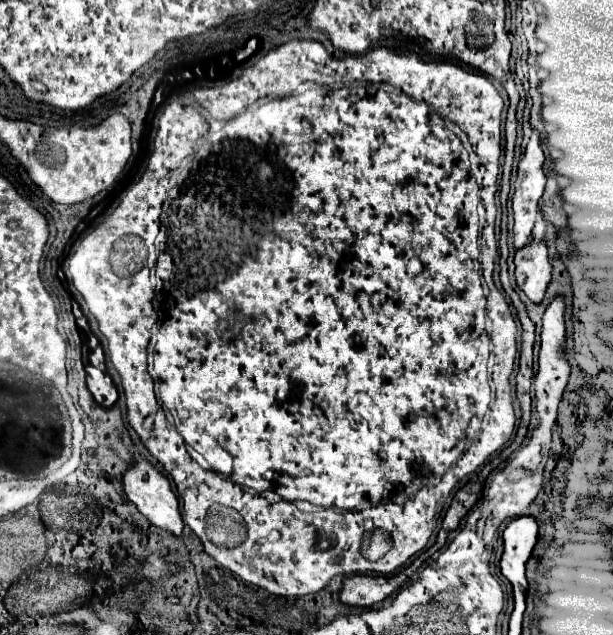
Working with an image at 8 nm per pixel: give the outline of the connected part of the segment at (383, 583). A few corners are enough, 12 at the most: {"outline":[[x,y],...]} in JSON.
{"outline":[[350,576],[340,602],[372,608],[394,592],[386,576]]}

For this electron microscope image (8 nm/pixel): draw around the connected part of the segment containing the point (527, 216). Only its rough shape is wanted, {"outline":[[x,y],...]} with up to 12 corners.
{"outline":[[534,130],[514,182],[514,248],[530,242],[544,192],[544,152]]}

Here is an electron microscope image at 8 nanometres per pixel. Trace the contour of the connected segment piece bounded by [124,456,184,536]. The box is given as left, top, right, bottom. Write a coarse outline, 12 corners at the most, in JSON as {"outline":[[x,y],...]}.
{"outline":[[138,456],[124,472],[130,502],[160,530],[182,536],[178,498]]}

